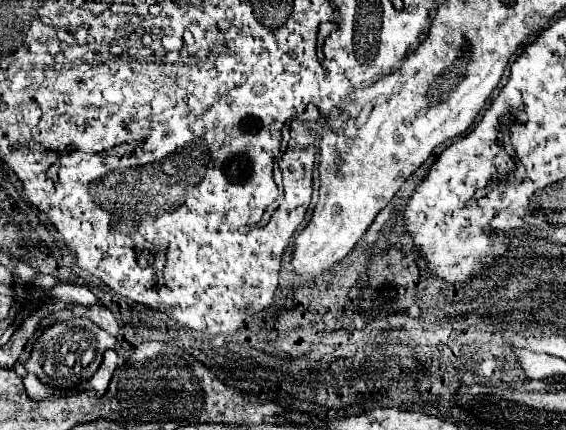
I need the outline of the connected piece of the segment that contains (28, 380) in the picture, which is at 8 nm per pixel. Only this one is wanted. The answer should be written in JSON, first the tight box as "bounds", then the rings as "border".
{"bounds":[23,373,54,401],"border":[[[29,373],[27,377],[23,378],[23,384],[31,399],[37,399],[37,401],[51,397],[54,392],[49,385],[41,383],[38,377],[33,377],[33,373]]]}

